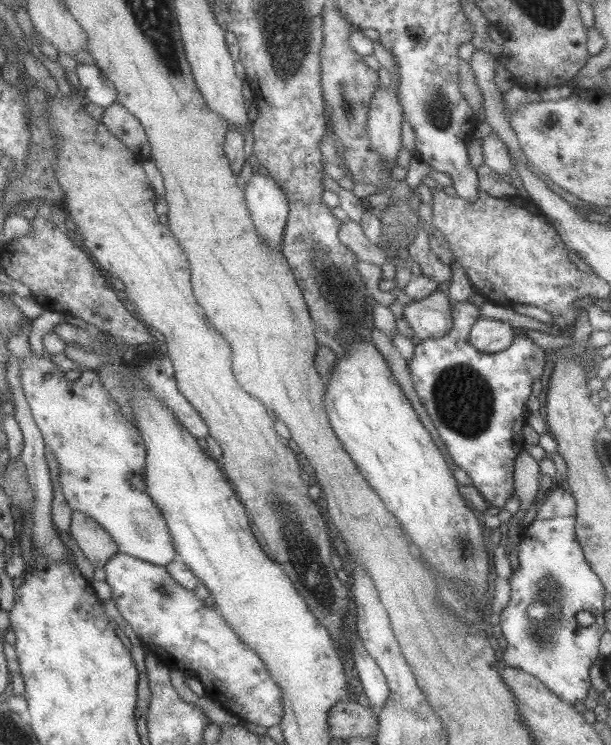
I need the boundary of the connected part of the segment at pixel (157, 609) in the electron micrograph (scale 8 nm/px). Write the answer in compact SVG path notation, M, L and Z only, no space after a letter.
M121 552L113 554L103 564L103 570L104 581L111 588L111 600L123 620L135 632L143 648L159 659L170 672L175 670L196 678L203 686L207 701L222 704L229 714L236 715L245 722L266 729L281 723L281 714L283 714L281 690L269 677L269 672L258 654L237 637L237 633L225 623L221 613L217 612L217 607L207 606L192 590L187 590L175 582L165 571L164 566L143 562L129 554Z

